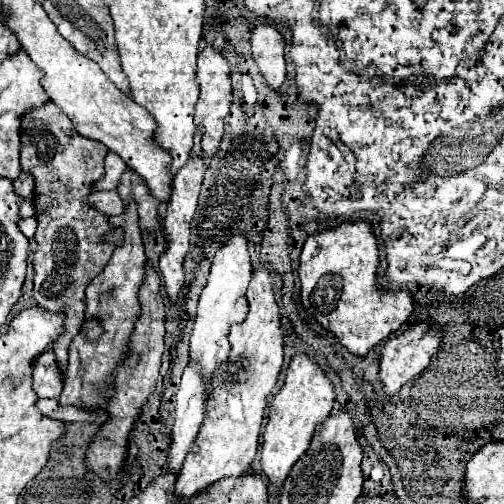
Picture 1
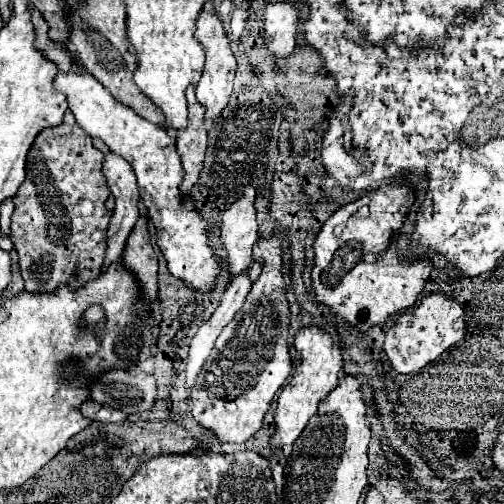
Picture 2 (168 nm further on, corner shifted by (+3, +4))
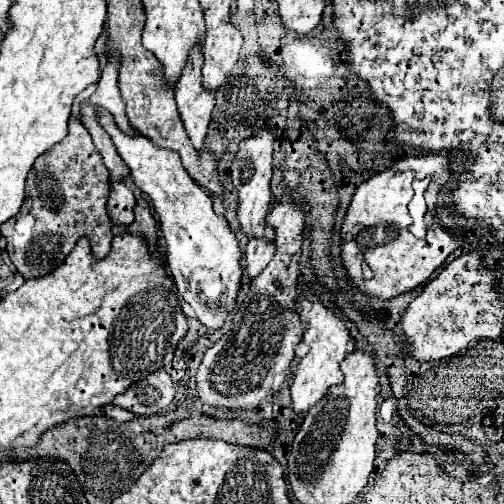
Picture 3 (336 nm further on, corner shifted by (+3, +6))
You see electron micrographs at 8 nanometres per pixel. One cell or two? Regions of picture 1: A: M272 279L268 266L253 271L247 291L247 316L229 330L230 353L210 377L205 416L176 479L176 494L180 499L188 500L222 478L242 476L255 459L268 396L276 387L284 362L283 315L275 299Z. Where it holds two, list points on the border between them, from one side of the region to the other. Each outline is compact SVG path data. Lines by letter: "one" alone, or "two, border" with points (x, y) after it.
A: one

